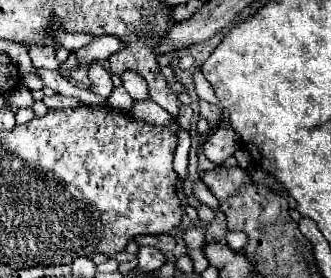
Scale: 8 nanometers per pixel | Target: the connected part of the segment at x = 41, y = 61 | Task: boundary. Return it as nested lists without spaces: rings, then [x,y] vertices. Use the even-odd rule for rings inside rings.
[[[32,45],[28,53],[30,53],[32,63],[34,63],[36,67],[46,67],[46,69],[52,69],[52,71],[56,71],[56,69],[60,67],[60,63],[58,63],[56,57],[54,57],[54,49],[52,49],[52,47]]]

